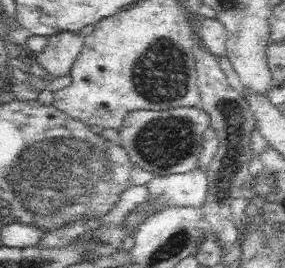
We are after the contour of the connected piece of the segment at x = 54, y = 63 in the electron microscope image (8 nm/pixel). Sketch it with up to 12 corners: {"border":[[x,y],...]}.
{"border":[[82,35],[50,37],[37,60],[54,79],[70,77]]}

